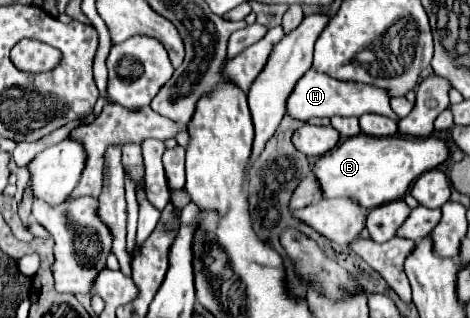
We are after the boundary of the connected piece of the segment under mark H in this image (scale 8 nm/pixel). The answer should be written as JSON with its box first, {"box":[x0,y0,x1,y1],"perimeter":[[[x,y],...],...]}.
{"box":[287,71,398,123],"perimeter":[[[307,71],[291,91],[287,99],[287,115],[295,121],[307,123],[311,117],[361,117],[363,113],[377,113],[398,121],[397,115],[389,107],[389,95],[371,85],[357,83],[339,83],[317,71]]]}

